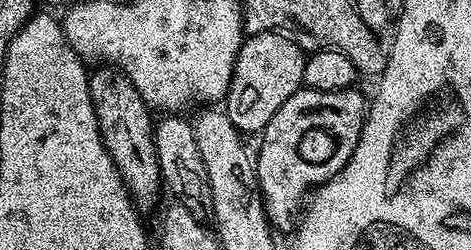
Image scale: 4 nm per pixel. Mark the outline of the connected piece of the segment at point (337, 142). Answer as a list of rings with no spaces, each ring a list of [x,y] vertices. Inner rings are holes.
[[[358,87],[341,90],[340,98],[348,108],[354,109],[346,113],[342,105],[334,109],[334,113],[326,110],[326,101],[331,100],[328,91],[319,89],[297,89],[288,99],[284,99],[280,111],[272,115],[265,129],[260,134],[262,146],[256,149],[256,164],[258,166],[258,186],[262,192],[262,202],[266,208],[266,217],[275,230],[295,228],[300,217],[300,210],[311,192],[313,183],[321,183],[335,177],[348,163],[352,151],[362,134],[362,122],[368,112],[368,97],[358,90]],[[310,135],[318,135],[328,141],[333,147],[332,155],[323,160],[314,161],[305,157],[306,141]]]

